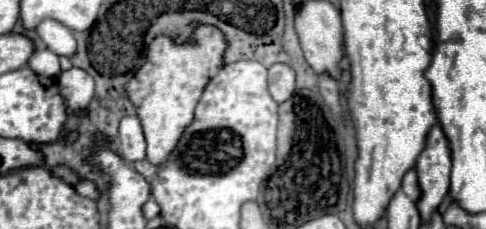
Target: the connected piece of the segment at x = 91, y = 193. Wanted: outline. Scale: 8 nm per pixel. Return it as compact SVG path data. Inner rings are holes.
M79 181L79 183L75 185L75 191L77 191L79 195L91 197L91 199L97 199L97 197L99 197L99 191L95 189L95 185L93 185L91 181Z

